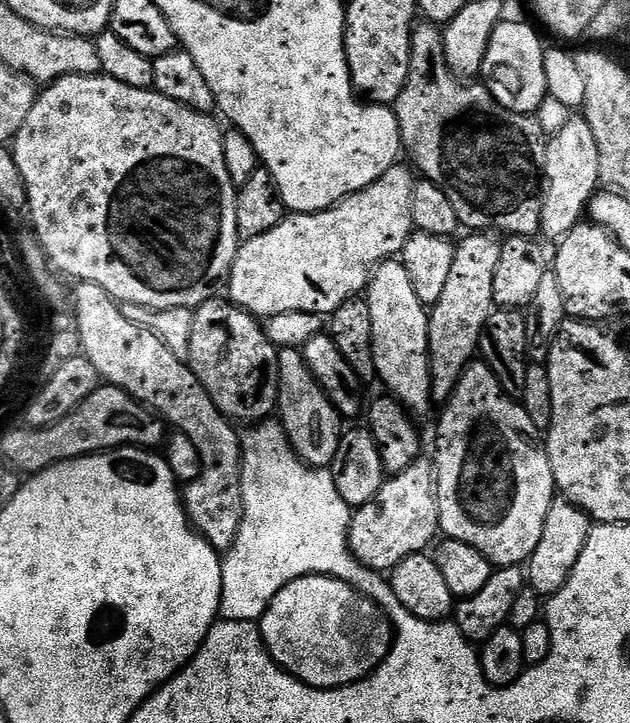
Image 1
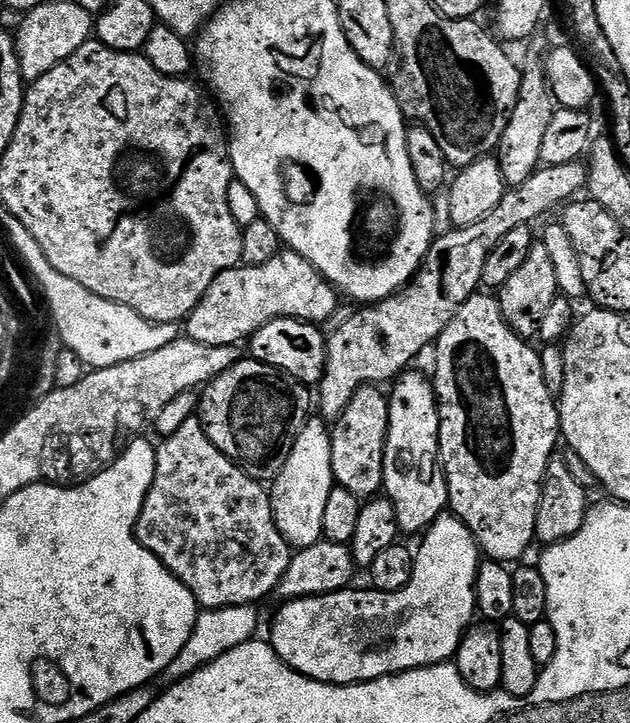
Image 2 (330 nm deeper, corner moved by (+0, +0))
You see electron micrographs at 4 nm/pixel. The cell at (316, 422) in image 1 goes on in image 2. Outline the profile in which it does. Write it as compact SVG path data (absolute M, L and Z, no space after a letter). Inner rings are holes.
M310 418L306 426L302 426L302 434L298 434L298 442L294 442L294 450L290 450L290 458L286 458L286 466L282 466L276 479L271 481L270 495L274 522L291 544L299 550L306 546L314 546L324 539L322 517L326 511L326 502L330 498L330 490L334 487L330 454L332 453L332 433L329 425L320 418Z

